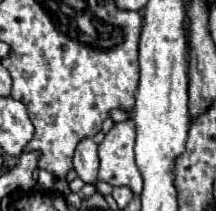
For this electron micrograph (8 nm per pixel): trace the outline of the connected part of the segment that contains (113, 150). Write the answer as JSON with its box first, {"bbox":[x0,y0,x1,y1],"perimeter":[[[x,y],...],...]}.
{"bbox":[99,121,143,195],"perimeter":[[[133,121],[117,123],[99,145],[99,179],[113,187],[129,187],[135,195],[141,193],[143,179],[135,165],[135,131]]]}

